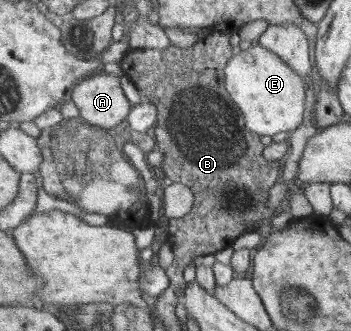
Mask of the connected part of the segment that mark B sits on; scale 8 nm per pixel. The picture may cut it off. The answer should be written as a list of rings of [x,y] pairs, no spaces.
[[[212,31],[210,35],[201,37],[191,48],[148,48],[139,49],[136,47],[132,52],[127,52],[120,59],[120,67],[124,74],[133,81],[141,93],[141,98],[152,102],[159,111],[159,117],[155,125],[157,139],[163,147],[165,155],[165,165],[163,171],[167,177],[173,177],[177,183],[185,183],[193,195],[193,209],[185,217],[169,220],[169,239],[171,240],[172,251],[175,258],[172,264],[166,269],[167,275],[171,277],[171,286],[185,286],[183,279],[185,266],[199,259],[200,253],[215,253],[225,247],[232,247],[239,236],[247,232],[257,230],[267,223],[267,219],[275,213],[276,209],[271,209],[269,203],[269,191],[277,181],[277,175],[281,167],[278,161],[269,161],[263,155],[266,147],[261,143],[261,137],[247,131],[247,145],[245,145],[246,123],[241,111],[232,103],[231,97],[225,88],[225,71],[234,56],[229,41],[229,33],[223,37],[221,32]]]

